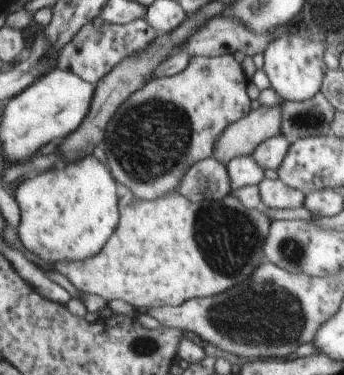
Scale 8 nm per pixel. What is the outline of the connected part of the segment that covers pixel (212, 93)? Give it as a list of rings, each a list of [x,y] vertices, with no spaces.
[[[228,53],[215,57],[193,56],[185,70],[173,76],[152,78],[143,88],[130,94],[129,98],[121,103],[106,126],[103,146],[113,178],[125,184],[138,199],[148,201],[177,190],[183,174],[192,168],[193,164],[211,157],[213,146],[221,132],[229,124],[249,114],[252,109],[251,98],[247,93],[249,81],[241,64]]]

